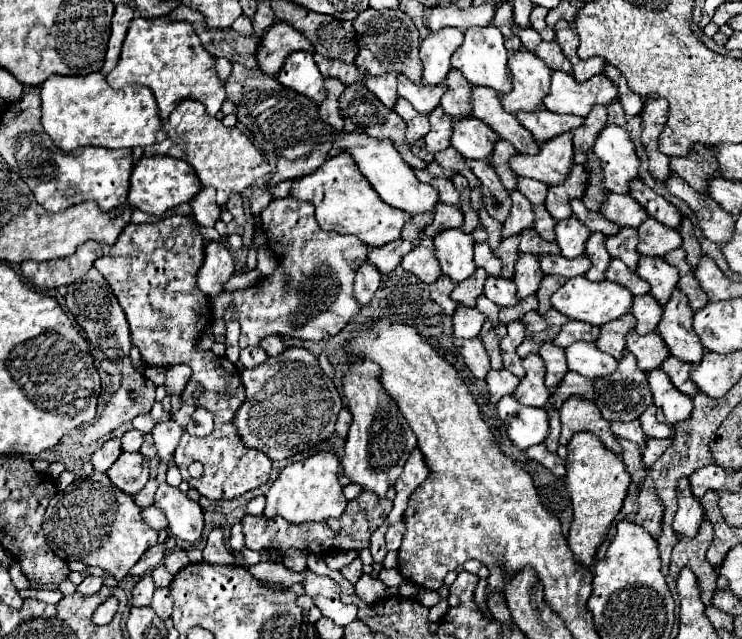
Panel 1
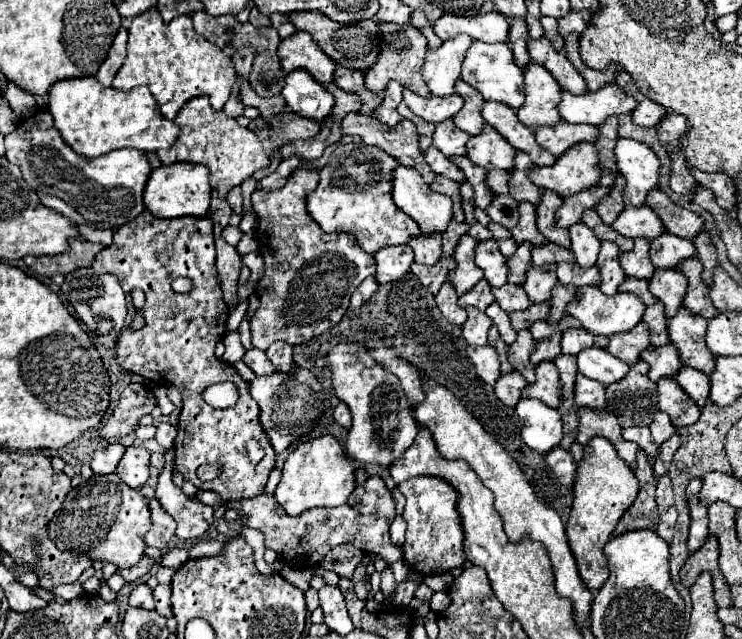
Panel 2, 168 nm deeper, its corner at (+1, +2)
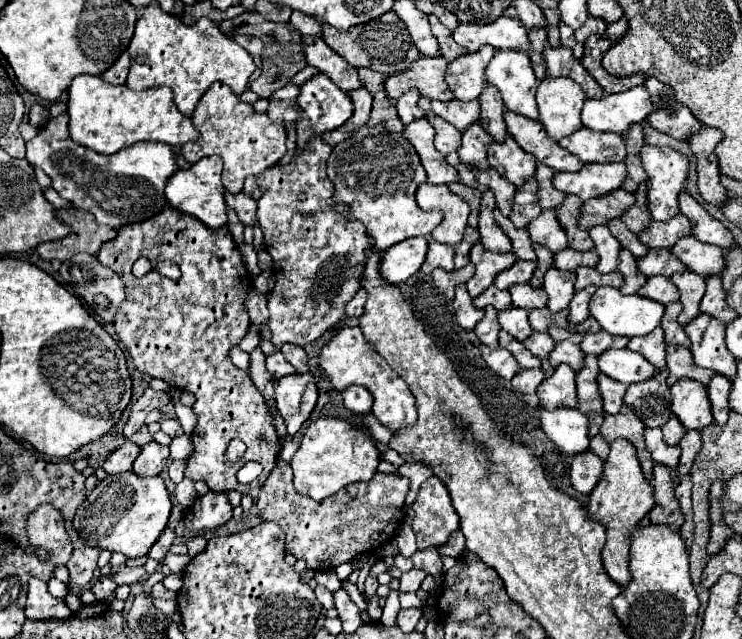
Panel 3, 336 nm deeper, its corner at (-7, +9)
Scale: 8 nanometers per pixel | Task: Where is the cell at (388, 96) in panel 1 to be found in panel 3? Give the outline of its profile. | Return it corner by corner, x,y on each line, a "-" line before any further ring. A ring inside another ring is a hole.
411,87
407,93
403,93
397,99
397,113
399,113
399,119
403,121
403,125
409,125
411,121
415,121
419,117
425,117
425,111
419,109
417,99
419,99
417,87

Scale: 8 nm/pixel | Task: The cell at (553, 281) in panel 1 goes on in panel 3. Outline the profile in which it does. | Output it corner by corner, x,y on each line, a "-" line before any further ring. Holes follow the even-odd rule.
589,285
589,287
585,287
573,295
573,301
569,303
569,321
573,325
583,323
589,317
589,299
593,297
595,291
597,291
597,287

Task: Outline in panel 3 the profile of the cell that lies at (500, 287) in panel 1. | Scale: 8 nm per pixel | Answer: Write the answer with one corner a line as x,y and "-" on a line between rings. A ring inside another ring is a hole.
513,285
509,289
513,305
521,309
535,309
547,305
547,293
543,289
533,289
531,285

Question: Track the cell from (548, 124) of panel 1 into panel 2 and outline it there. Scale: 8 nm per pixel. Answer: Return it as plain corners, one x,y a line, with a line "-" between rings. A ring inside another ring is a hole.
559,124
557,128
537,128
537,142
541,148
549,150
557,158
565,154
569,148
581,142
595,142
599,138
599,130
589,124

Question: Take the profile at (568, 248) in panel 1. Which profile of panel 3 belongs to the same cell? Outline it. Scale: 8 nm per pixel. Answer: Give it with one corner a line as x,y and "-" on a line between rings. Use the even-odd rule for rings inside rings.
595,225
595,229
589,229
589,237
595,243
595,251
599,253
599,263
597,271
599,273
611,273
617,269
617,259
619,259
619,241
609,233
609,229
603,225

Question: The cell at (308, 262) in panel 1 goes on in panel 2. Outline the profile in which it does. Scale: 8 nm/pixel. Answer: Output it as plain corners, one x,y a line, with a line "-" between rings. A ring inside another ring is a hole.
305,164
291,172
285,186
275,192
255,190
253,192
253,210
257,214
257,242
259,242
259,254
263,254
263,260
277,260
277,264
265,266
265,274
257,286
257,294
261,300
259,310
255,312
251,320
251,334
253,334
253,346
259,350
269,348
269,344
281,340
291,346
303,344
321,332
329,330
331,326
339,324
343,314
347,312
349,298
357,290
357,286
375,272
375,260
365,250
359,248
357,240
345,232
327,234
323,232
317,222
307,212
307,192
313,192
319,182
319,172
315,170
315,164

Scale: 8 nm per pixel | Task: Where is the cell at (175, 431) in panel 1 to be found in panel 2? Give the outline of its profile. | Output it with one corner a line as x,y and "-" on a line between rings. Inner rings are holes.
165,422
157,424
157,434
155,434
155,440
157,440
163,448
171,450
171,448
173,448
173,442
175,442
175,436
177,436
177,428
175,428
175,426
165,424

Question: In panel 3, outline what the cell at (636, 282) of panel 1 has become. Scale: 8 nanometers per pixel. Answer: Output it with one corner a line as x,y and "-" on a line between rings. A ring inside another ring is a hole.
663,275
649,277
647,283
637,291
637,295
655,299
663,305
667,305
671,301
679,301
679,289
669,281
669,277
663,277

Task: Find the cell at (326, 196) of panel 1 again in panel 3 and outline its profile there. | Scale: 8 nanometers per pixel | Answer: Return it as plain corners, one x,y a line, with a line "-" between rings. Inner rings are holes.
383,125
361,127
357,133
353,133
353,137
335,145
327,161
327,177
335,185
333,199
347,207
347,213
343,213
343,217
361,221
367,227
367,233
373,237
373,245
377,251
385,251
391,245
409,237
431,235
431,231
443,219
441,211
423,211
415,203
415,189
421,181
425,181
425,169
413,145
409,145
409,141
403,139
399,133
389,133

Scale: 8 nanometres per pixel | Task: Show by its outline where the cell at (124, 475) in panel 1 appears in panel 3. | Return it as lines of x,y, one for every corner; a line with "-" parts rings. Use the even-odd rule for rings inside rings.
151,441
145,447
141,447
139,457
133,461
133,473
137,473
139,477
159,475
167,463
169,463
169,449
165,445

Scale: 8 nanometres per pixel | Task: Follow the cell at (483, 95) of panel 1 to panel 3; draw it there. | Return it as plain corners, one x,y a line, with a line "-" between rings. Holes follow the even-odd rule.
505,111
505,123
507,123
509,135
513,135
519,147
535,155
535,159
541,161
543,165
555,171
579,171
583,167
583,163
575,155
559,147
557,141
553,141
545,133
539,121
521,117
519,113
513,113
513,111

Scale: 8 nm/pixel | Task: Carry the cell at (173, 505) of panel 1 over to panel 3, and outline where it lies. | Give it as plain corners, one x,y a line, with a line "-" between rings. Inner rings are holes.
209,491
185,509
183,525
185,529
213,529
231,519
231,509
225,493

